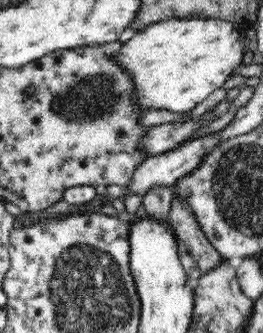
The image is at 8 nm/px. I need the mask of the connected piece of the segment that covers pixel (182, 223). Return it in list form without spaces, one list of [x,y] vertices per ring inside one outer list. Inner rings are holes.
[[[172,187],[172,192],[169,223],[173,226],[178,240],[183,241],[185,251],[196,260],[198,269],[202,273],[207,272],[221,262],[220,253],[203,233],[188,198],[176,194],[176,187]]]

